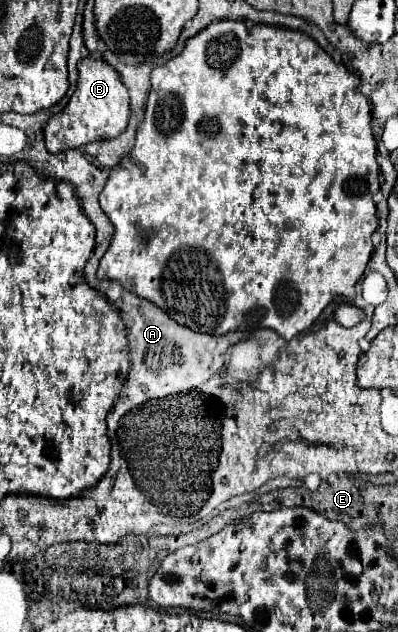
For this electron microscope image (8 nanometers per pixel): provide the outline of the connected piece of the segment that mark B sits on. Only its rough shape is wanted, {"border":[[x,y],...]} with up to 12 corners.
{"border":[[86,57],[78,87],[44,127],[60,153],[114,139],[128,125],[128,89]]}

